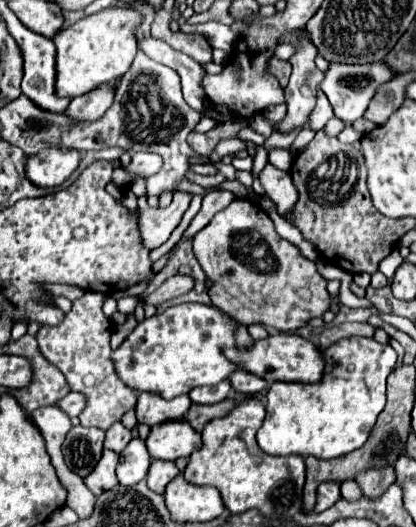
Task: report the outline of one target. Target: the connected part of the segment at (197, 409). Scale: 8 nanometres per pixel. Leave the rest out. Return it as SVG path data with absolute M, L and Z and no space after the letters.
M225 399L215 405L195 405L193 403L189 407L189 413L185 413L183 419L187 419L189 425L193 425L193 429L203 429L205 423L217 417L225 417L233 407L235 407L235 399Z

